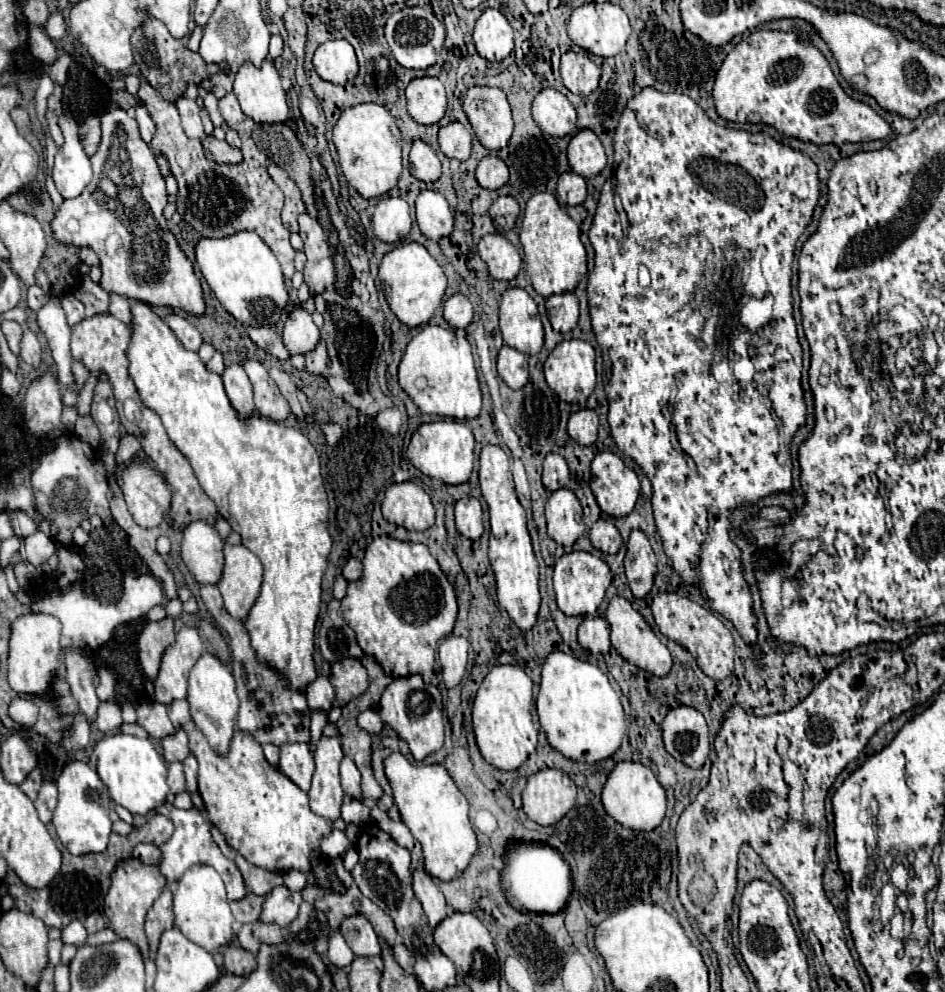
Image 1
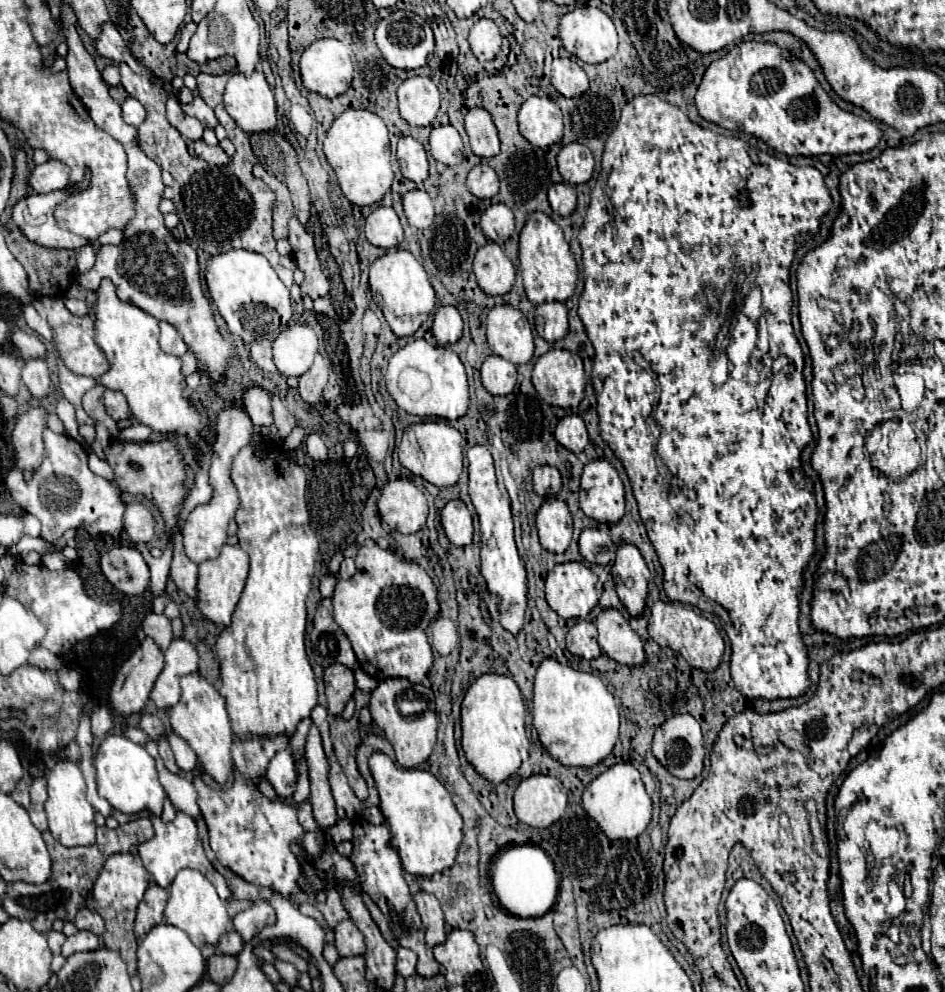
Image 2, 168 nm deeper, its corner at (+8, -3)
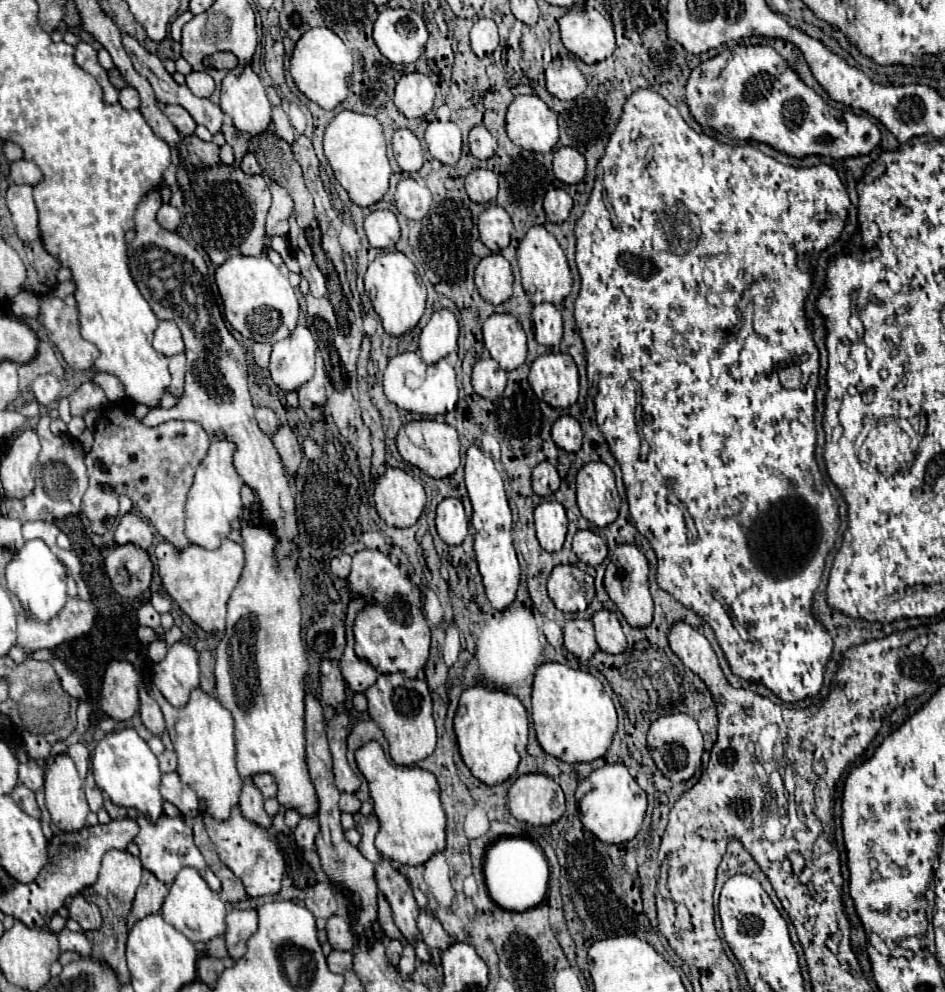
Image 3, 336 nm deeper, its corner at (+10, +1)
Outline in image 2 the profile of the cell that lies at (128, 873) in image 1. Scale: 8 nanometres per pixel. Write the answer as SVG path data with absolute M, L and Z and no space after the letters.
M116 853L108 857L92 891L92 897L96 901L96 911L106 923L104 945L108 949L118 949L122 953L130 975L136 975L136 949L138 949L134 937L134 917L148 885L150 885L150 873L144 869L140 857L134 857L130 853Z

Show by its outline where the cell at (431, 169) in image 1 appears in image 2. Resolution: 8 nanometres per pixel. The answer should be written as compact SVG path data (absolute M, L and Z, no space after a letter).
M402 137L398 141L398 161L402 175L414 183L428 179L428 159L422 143L412 137Z

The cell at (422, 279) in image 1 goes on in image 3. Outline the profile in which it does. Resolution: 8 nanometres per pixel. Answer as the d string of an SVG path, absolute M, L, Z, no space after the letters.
M386 253L378 255L364 275L364 289L372 301L374 311L382 319L382 327L388 335L400 337L402 333L414 329L424 313L426 305L426 287L418 279L414 263L404 253Z

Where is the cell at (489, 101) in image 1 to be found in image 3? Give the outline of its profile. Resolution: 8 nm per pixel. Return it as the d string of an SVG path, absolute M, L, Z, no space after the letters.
M472 127L468 141L472 155L478 159L490 159L496 153L496 139L486 127Z

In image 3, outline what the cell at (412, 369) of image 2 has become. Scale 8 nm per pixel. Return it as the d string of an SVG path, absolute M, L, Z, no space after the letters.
M400 353L390 359L386 373L384 373L384 393L386 397L398 405L400 409L406 409L410 413L418 413L424 417L444 415L454 409L458 403L458 387L456 387L456 371L452 365L446 363L446 359L426 365L418 353Z

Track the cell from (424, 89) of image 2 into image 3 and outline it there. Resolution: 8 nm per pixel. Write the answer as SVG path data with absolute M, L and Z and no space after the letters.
M408 73L396 83L394 105L408 119L424 117L434 103L436 91L432 81L422 73Z

